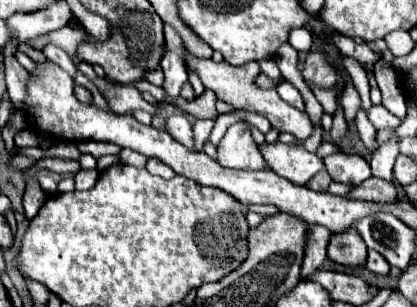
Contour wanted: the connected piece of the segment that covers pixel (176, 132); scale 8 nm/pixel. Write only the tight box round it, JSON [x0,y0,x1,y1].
[167,116,193,150]

